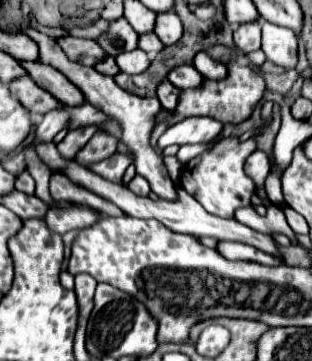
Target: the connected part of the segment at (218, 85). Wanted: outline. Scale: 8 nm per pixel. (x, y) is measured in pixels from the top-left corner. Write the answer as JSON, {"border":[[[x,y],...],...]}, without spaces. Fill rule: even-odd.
{"border":[[[230,60],[226,64],[226,68],[228,68],[228,74],[222,80],[204,80],[204,84],[194,90],[180,90],[178,106],[174,108],[172,116],[168,118],[168,126],[174,126],[176,122],[190,118],[190,116],[210,116],[222,124],[240,124],[240,122],[248,120],[252,116],[254,108],[262,100],[266,82],[264,82],[262,74],[250,64],[242,66],[238,60]]]}

